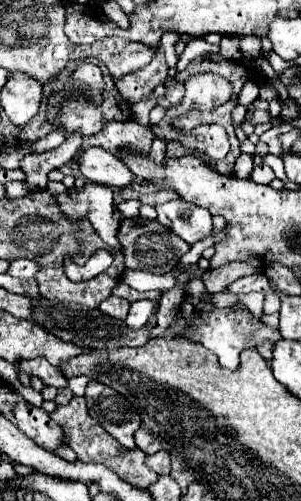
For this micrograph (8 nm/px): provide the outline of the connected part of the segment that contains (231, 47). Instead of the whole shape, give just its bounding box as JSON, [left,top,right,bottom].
[220,37,239,61]

